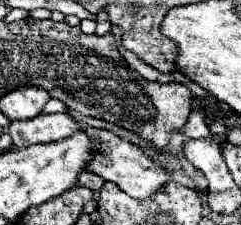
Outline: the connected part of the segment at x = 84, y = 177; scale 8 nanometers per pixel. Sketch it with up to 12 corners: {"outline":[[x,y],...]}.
{"outline":[[90,172],[78,174],[78,184],[98,192],[104,180]]}

